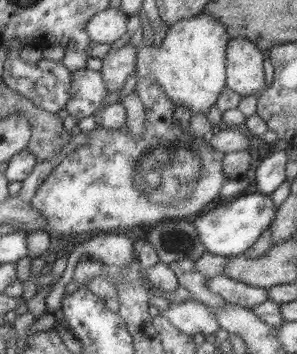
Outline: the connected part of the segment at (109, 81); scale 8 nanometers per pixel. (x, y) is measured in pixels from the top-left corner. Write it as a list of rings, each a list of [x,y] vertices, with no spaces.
[[[127,44],[117,49],[109,49],[102,58],[102,65],[98,71],[107,94],[120,90],[128,76],[134,72],[136,48],[137,46]]]

